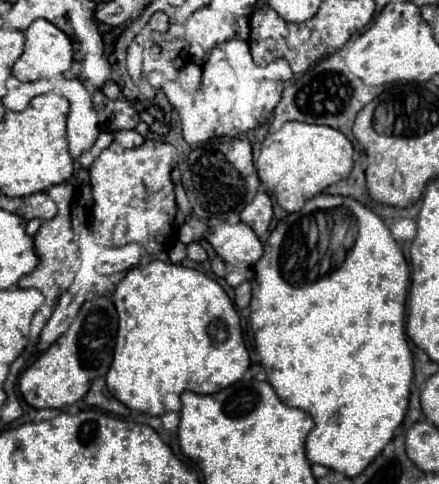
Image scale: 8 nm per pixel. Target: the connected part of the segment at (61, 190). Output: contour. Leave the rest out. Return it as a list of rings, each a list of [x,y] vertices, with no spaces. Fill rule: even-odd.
[[[62,182],[62,184],[56,184],[48,190],[50,198],[58,204],[58,214],[52,218],[52,220],[46,220],[42,222],[40,230],[36,232],[34,236],[34,252],[38,256],[38,268],[34,268],[34,272],[26,274],[16,286],[30,286],[30,288],[36,288],[44,294],[46,298],[46,304],[42,306],[40,312],[36,312],[34,320],[32,320],[30,331],[30,343],[34,344],[36,338],[40,336],[44,324],[46,324],[46,306],[48,308],[54,308],[56,306],[56,298],[72,284],[78,268],[80,268],[80,254],[78,254],[78,242],[74,240],[74,228],[72,228],[72,222],[70,222],[70,200],[72,200],[72,192],[74,192],[74,186],[70,182]]]

